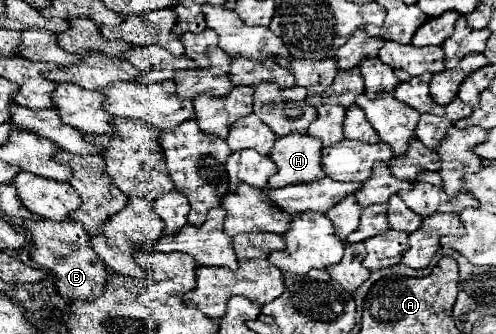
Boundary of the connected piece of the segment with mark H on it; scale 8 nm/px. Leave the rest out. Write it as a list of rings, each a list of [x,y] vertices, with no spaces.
[[[300,132],[276,138],[268,156],[278,166],[278,172],[268,178],[268,186],[282,188],[284,184],[314,182],[324,178],[326,174],[320,162],[320,148],[320,140]]]

